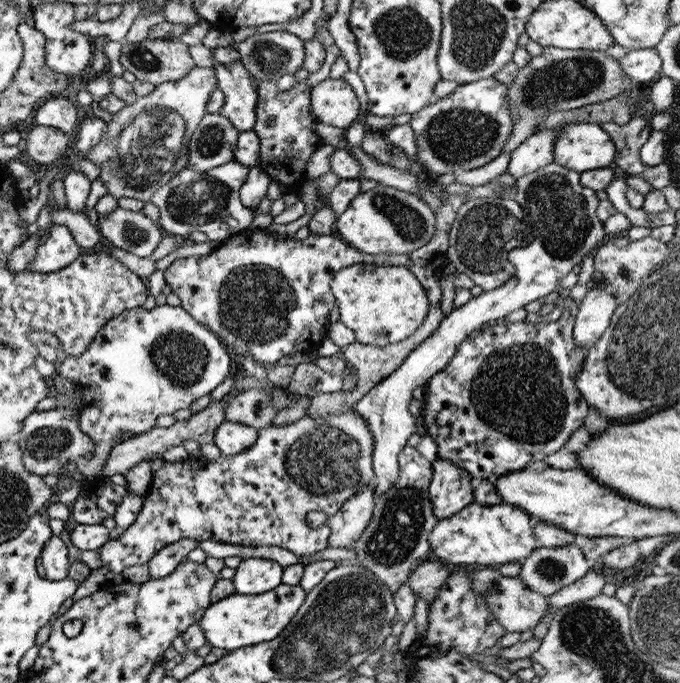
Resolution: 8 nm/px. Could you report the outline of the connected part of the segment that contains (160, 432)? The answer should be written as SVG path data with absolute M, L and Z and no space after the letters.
M212 401L208 406L205 406L203 410L199 410L197 414L189 416L187 420L176 421L168 428L151 428L148 432L137 434L137 436L132 436L129 440L113 445L109 455L105 457L103 467L101 467L101 476L109 477L113 476L113 474L123 475L134 465L144 460L144 458L147 458L147 460L149 460L149 458L157 458L157 455L161 456L167 449L179 446L186 440L193 440L198 444L213 444L213 432L215 432L215 428L225 421L223 412L225 406L225 402Z

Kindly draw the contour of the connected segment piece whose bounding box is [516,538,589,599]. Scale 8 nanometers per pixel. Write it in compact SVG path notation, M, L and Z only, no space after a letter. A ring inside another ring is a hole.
M580 539L557 548L537 547L521 562L516 578L546 599L562 586L578 579L587 569Z

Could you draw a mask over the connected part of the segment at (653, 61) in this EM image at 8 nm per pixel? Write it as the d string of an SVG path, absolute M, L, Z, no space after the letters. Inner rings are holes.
M655 48L627 50L627 54L619 60L619 68L633 85L641 84L659 78L661 59Z

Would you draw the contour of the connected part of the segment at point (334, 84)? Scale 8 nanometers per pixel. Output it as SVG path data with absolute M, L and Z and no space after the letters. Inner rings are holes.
M340 76L325 79L310 88L310 109L318 122L344 131L359 116L355 93Z

